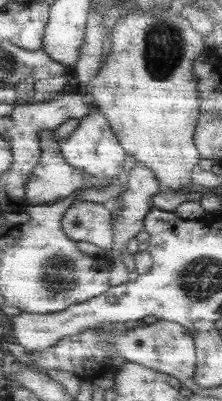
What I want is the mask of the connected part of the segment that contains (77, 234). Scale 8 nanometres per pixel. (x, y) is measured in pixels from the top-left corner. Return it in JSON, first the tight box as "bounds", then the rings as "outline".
{"bounds":[64,203,114,252],"outline":[[[73,203],[65,215],[64,229],[77,242],[92,242],[106,252],[114,249],[114,212],[103,203]]]}

